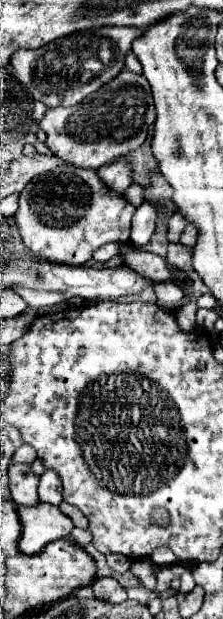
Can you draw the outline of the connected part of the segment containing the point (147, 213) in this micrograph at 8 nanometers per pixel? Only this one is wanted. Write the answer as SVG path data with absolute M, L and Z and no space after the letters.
M144 200L132 218L132 234L130 234L132 244L144 248L150 242L154 228L156 228L156 210L150 202Z

